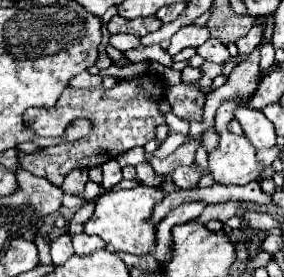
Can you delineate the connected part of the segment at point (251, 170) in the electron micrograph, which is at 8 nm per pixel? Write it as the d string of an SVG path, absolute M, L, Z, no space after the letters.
M232 133L220 135L218 147L212 153L208 153L208 171L218 185L246 185L258 179L262 169L264 165L256 159L256 149L244 135L242 137L236 137Z

